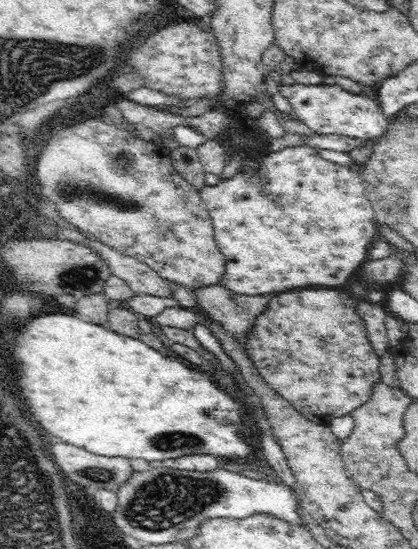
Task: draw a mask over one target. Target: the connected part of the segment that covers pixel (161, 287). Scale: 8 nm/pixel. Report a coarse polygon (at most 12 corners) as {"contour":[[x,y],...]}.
{"contour":[[87,236],[79,243],[107,263],[136,296],[168,298],[178,286]]}

